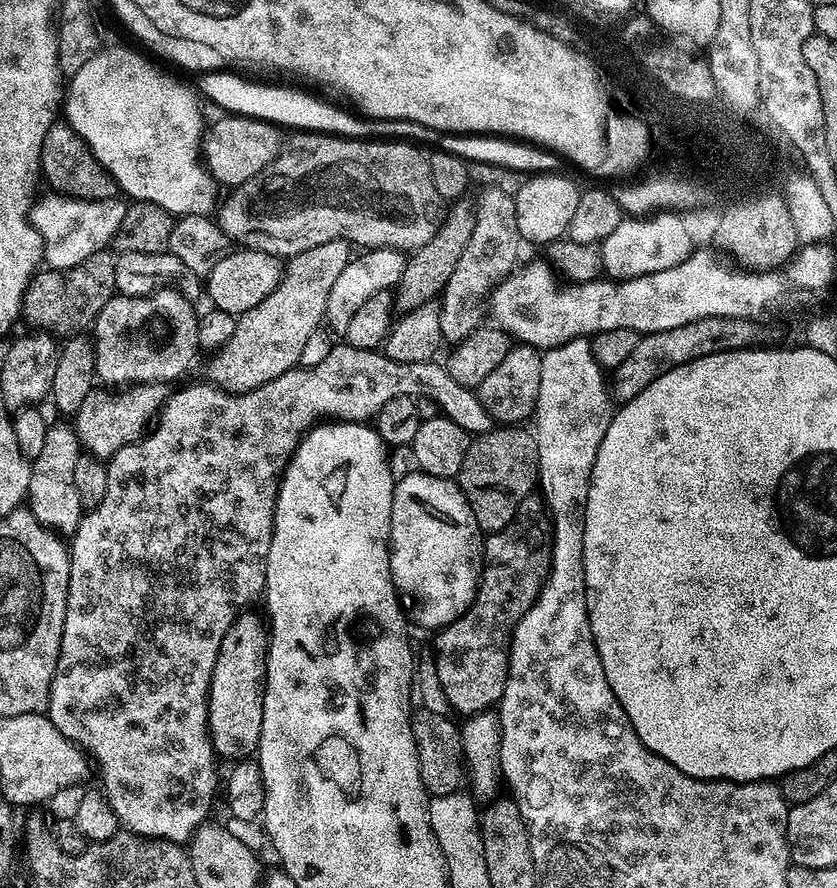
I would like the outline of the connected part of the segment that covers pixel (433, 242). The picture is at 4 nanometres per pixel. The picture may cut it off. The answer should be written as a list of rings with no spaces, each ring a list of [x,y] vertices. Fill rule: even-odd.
[[[468,198],[451,201],[434,238],[430,238],[430,242],[415,249],[407,257],[396,292],[396,304],[401,313],[414,310],[422,302],[428,302],[443,293],[446,282],[450,282],[450,274],[454,274],[454,270],[458,267],[458,258],[462,258],[462,250],[466,250],[470,242],[470,234],[474,234],[476,207],[477,205],[472,200],[468,201]]]

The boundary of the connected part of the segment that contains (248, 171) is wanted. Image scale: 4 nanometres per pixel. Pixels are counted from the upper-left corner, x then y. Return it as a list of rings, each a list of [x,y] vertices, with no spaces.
[[[224,114],[221,120],[207,125],[202,136],[202,163],[217,185],[235,186],[254,178],[274,162],[282,147],[281,129],[277,125],[254,117]]]

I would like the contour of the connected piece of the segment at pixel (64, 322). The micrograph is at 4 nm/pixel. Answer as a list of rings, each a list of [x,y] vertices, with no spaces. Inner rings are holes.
[[[111,251],[90,254],[73,268],[49,268],[37,271],[24,295],[23,319],[37,329],[50,331],[68,338],[80,334],[83,328],[91,329],[106,302],[117,295],[114,282],[116,256]]]

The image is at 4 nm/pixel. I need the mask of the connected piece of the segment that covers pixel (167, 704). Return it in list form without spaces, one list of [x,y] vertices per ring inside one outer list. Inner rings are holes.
[[[347,342],[336,343],[340,344],[334,345],[313,368],[304,368],[305,366],[291,368],[290,370],[286,370],[286,374],[282,374],[278,378],[274,378],[270,382],[266,382],[262,386],[258,386],[249,392],[234,393],[217,386],[215,383],[209,382],[209,384],[192,384],[189,388],[180,388],[173,396],[171,393],[171,395],[165,399],[164,406],[160,409],[158,419],[155,421],[151,431],[143,438],[133,441],[132,444],[122,446],[122,448],[107,461],[108,477],[106,478],[106,498],[102,498],[102,502],[98,506],[87,509],[87,511],[81,515],[80,525],[70,538],[70,582],[68,583],[68,597],[66,598],[66,618],[62,626],[60,657],[56,663],[56,673],[52,679],[52,689],[48,695],[46,715],[48,719],[51,720],[54,727],[56,727],[71,744],[83,750],[90,757],[95,771],[96,768],[100,771],[101,785],[99,784],[99,787],[102,789],[104,797],[107,798],[110,806],[114,810],[114,814],[118,814],[121,829],[133,832],[136,836],[147,836],[149,840],[168,840],[171,844],[183,845],[185,842],[191,841],[196,832],[209,823],[208,815],[212,812],[212,803],[215,802],[216,796],[218,800],[218,780],[216,784],[216,764],[218,765],[218,757],[212,750],[212,733],[208,731],[208,687],[210,686],[212,675],[214,674],[214,662],[218,658],[218,650],[222,646],[222,638],[226,638],[226,634],[230,628],[234,626],[236,620],[239,619],[244,612],[249,611],[249,609],[253,607],[252,603],[254,603],[255,600],[257,603],[257,601],[261,599],[264,591],[264,579],[266,578],[266,558],[270,554],[272,527],[274,526],[274,514],[276,513],[276,493],[280,491],[280,477],[284,474],[284,467],[288,464],[288,459],[291,458],[297,445],[300,444],[300,437],[308,430],[309,426],[319,418],[337,418],[342,422],[368,422],[378,414],[378,410],[382,410],[382,406],[386,406],[386,402],[390,402],[390,398],[406,398],[410,396],[413,400],[417,400],[418,398],[430,398],[440,407],[440,411],[443,415],[447,416],[449,420],[453,420],[458,426],[462,426],[462,430],[466,430],[470,434],[483,434],[485,432],[491,432],[494,428],[492,415],[488,413],[486,406],[482,406],[479,395],[477,395],[473,389],[462,386],[462,382],[454,382],[454,378],[449,374],[447,367],[445,367],[443,363],[436,364],[437,362],[433,362],[432,360],[427,360],[426,362],[394,362],[394,358],[385,356],[383,351],[375,348],[359,348]]]

